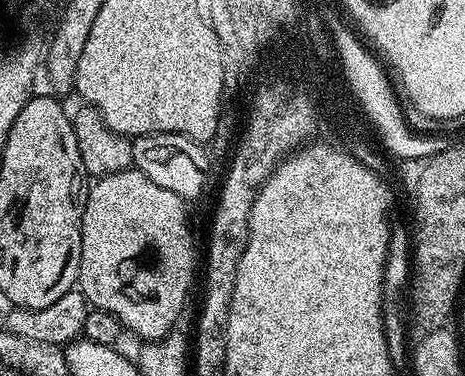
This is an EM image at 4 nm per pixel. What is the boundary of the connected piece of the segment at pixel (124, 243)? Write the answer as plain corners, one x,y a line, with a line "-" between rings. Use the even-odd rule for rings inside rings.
121,170
115,174
105,174
93,183
95,186
85,191
82,206
82,251
80,252
80,268
78,269
77,289
81,290
86,301
95,310
103,310
122,323
127,331
139,334
142,340
162,339
179,324
178,317
186,306
186,297
190,294
190,285
194,282
194,238
190,235
190,218
186,215
187,199
176,196
176,192
168,192
168,188
160,188
160,184
152,184
144,172

